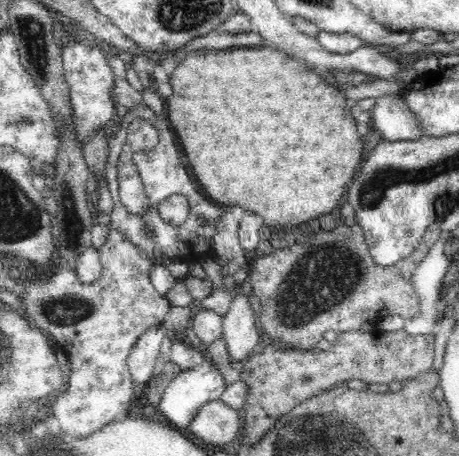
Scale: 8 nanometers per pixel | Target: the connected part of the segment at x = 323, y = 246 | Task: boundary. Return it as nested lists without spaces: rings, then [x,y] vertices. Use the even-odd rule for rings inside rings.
[[[440,221],[432,223],[423,234],[417,247],[406,259],[393,265],[379,265],[368,250],[360,225],[339,223],[333,231],[323,231],[307,239],[305,243],[274,248],[268,255],[258,255],[256,261],[248,265],[253,293],[259,297],[261,305],[261,327],[267,333],[267,340],[285,341],[300,350],[314,349],[325,331],[336,333],[357,331],[363,323],[379,323],[386,315],[400,315],[404,320],[419,313],[419,294],[413,288],[413,275],[419,263],[429,253],[429,249],[439,241],[442,232]]]

